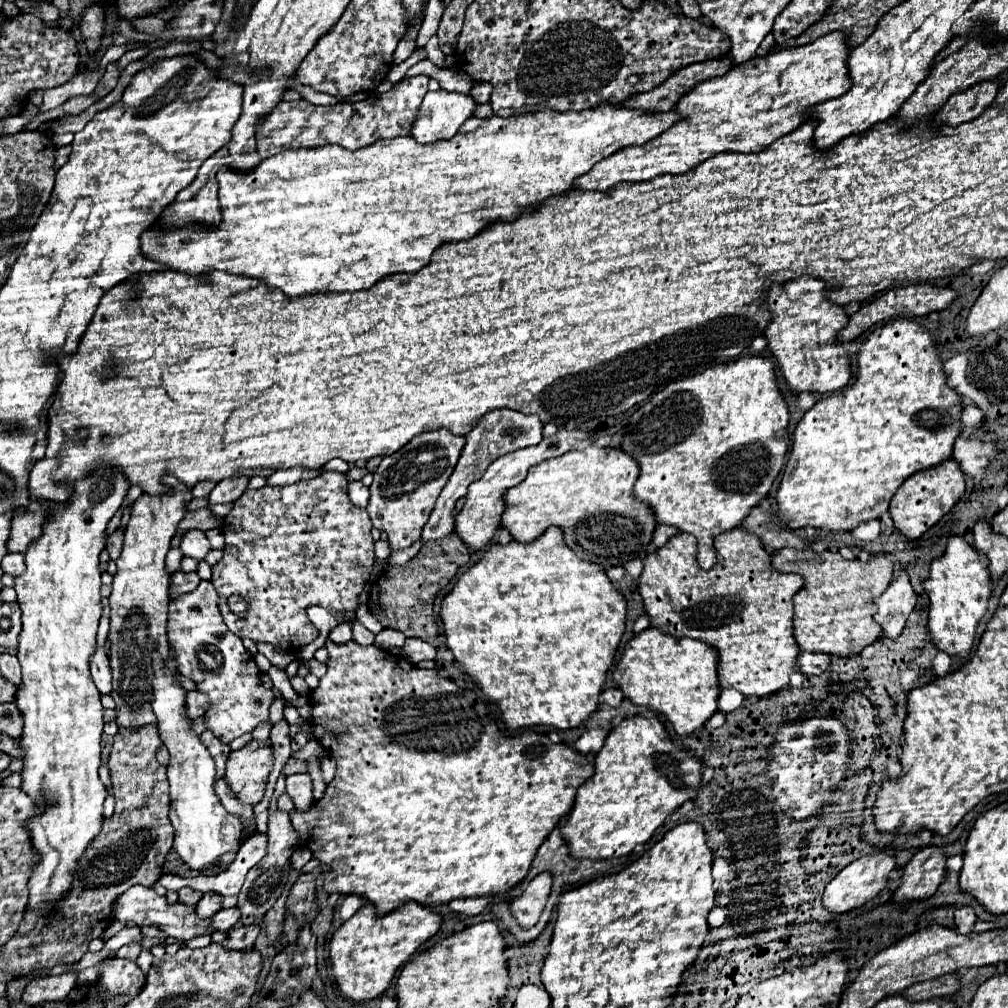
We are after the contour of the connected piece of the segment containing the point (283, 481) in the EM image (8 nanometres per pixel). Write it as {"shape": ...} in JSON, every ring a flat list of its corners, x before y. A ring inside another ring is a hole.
{"shape":[[286,469,286,471,276,471,266,479,266,485,290,485,300,479,312,479,320,471,310,471,310,469]]}

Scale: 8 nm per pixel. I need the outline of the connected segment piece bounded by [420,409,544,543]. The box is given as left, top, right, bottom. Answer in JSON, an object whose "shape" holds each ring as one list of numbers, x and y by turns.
{"shape":[[496,409,496,411,488,411,480,421,478,425,468,433,464,435,466,439,466,445,460,453,460,459,446,483,446,487,442,489,438,501,436,501,436,507,428,519,428,523,424,525,422,529,422,537,420,541,422,543,428,543,428,541,438,541,442,537,446,537,448,533,452,533,452,517,454,517,454,503,456,499,464,497,466,495,466,489,472,481,480,479,486,471,486,467,502,457,502,455,508,455,516,449,522,449,522,447,528,447,528,445,536,445,540,443,542,439,542,423,536,415,524,415,524,413,518,413,514,409]]}

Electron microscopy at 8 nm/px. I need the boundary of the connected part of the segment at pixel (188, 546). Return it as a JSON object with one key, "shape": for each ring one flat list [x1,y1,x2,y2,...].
{"shape":[[192,529,192,531,184,533,184,537,180,541,180,549,182,549,182,553,186,557,194,557,194,559,202,561,208,555,208,551,210,551,210,543,208,543,204,531]]}

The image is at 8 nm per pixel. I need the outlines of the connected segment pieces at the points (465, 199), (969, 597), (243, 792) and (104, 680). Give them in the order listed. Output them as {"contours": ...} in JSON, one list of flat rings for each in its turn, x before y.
{"contours":[[[602,105,596,109,588,111,568,111,568,113,554,113,554,111,536,111,536,113,522,113,522,115,512,115,512,117,490,117,490,119,478,119,470,117,464,127,452,137,452,139,442,139,436,143,416,143,412,135,408,137,396,137,396,139,378,139,372,143,372,147,362,147,356,151,348,151,340,145,322,145,322,147,312,147,312,149,290,149,280,155,262,159,262,163,256,165,252,171,230,171,228,167,220,169,218,179,220,189,218,189,218,199,220,199,220,213,222,221,218,225,204,225,204,223,184,223,180,227,164,225,162,215,156,219,156,223,140,235,140,251,146,259,156,261,166,265,172,271,186,273,196,279,206,279,212,271,224,271,224,273,234,273,250,279,260,279,268,289,280,289,288,297,300,297,300,295,312,295,312,293,354,293,360,289,370,289,376,281,390,273,416,273,422,269,434,249,446,241,466,241,472,239,484,223,494,223,494,221,512,221,516,215,526,209,526,207,536,207,540,201,560,195,570,191,574,185,574,179,588,173,594,163,600,159,612,155,618,149,624,149,628,145,642,145,656,135,660,135,664,129,668,129,672,123,678,121,676,113,642,113,634,109,624,109,624,107,614,107,614,105]],[[952,535,944,555,930,563,930,575,924,581,924,591,930,599,928,627,934,645,948,655,966,657,972,649,978,621,986,613,988,597,992,593,988,557,980,555,980,551,974,551,974,547,966,543,962,535]],[[250,741,246,747,232,751,226,765,224,781,228,783,232,795,244,805,256,805,264,795,272,767,270,743]],[[104,615,100,621,98,635,96,635,96,651,92,653,92,659,90,659,90,673,92,673,92,679,94,679,100,693,110,693,110,689,112,689,108,657,104,651,106,635,108,635,108,615]]]}

